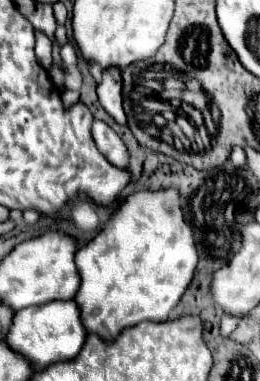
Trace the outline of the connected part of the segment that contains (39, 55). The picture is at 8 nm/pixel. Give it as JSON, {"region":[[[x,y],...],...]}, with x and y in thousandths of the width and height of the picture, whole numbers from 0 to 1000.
{"region":[[[138,84],[138,157],[162,168],[169,184],[192,184],[192,173],[200,173],[192,131],[200,131],[192,105],[177,105],[177,94],[162,94],[162,84]]]}

